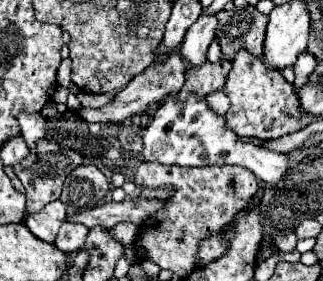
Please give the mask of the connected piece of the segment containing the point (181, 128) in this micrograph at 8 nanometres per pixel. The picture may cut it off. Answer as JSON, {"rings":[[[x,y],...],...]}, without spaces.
{"rings":[[[189,95],[183,103],[177,97],[167,97],[161,109],[153,115],[143,135],[143,161],[181,167],[205,167],[205,165],[243,165],[251,169],[257,179],[265,183],[277,183],[289,169],[289,157],[275,153],[253,143],[243,143],[233,131],[225,127],[225,117],[215,115],[207,101]]]}

